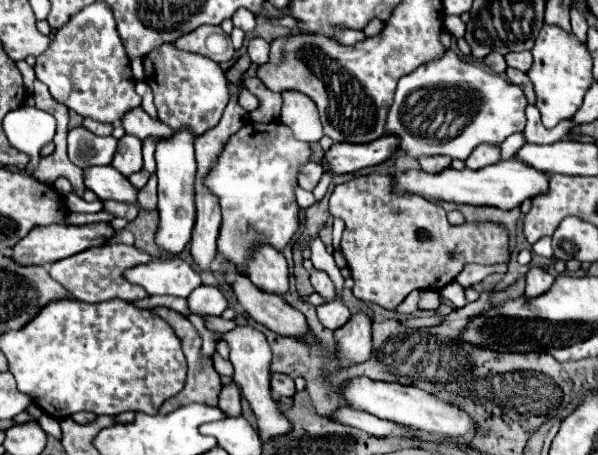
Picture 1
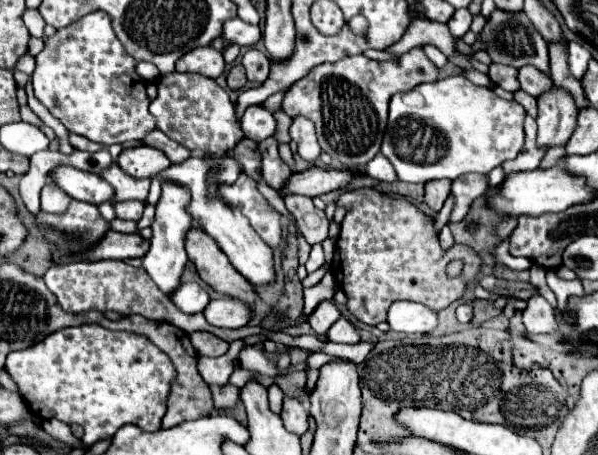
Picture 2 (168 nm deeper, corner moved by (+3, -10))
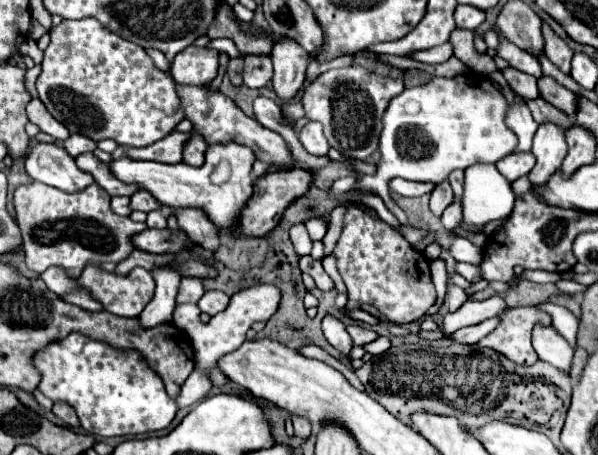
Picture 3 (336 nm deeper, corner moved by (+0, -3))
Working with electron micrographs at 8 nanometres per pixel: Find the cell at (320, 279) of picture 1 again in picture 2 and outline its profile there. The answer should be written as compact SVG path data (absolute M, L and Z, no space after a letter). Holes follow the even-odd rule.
M329 300L321 302L321 304L315 308L315 312L309 316L311 328L313 328L313 330L317 332L317 336L321 336L323 340L327 340L327 332L329 332L329 328L331 328L337 320L339 320L339 310L337 310L335 304L329 302Z

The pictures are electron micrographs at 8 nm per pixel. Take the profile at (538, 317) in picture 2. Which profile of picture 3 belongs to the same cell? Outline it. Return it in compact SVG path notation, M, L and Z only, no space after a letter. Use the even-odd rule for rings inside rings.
M552 325L534 327L532 345L534 345L534 349L542 361L548 361L550 365L554 365L566 373L570 371L574 349Z

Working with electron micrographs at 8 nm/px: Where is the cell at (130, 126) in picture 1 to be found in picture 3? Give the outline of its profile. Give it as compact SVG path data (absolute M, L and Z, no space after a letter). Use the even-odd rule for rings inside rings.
M190 133L190 139L184 143L184 149L182 149L182 155L184 155L184 161L188 165L194 165L194 167L200 167L204 163L204 151L206 151L206 143L200 135L192 135Z

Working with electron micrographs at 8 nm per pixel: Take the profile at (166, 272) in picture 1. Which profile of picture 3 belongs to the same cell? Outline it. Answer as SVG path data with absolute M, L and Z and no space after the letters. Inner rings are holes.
M206 291L202 295L202 299L198 301L198 307L208 315L216 315L218 311L226 309L228 301L230 301L230 297L226 293L222 293L222 291Z

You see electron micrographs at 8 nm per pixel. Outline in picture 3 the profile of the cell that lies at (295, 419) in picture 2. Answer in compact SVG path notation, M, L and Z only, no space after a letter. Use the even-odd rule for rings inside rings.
M292 415L292 423L294 423L294 435L296 435L296 437L302 437L302 439L310 437L310 433L312 433L312 423L308 423L308 419L304 419L304 417L300 417L300 415Z

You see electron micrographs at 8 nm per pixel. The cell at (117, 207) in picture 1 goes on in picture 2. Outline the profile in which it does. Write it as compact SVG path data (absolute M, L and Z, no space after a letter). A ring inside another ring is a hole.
M129 200L129 202L117 202L115 204L117 218L135 220L135 222L143 216L143 208L145 208L145 202L139 202L139 200Z

